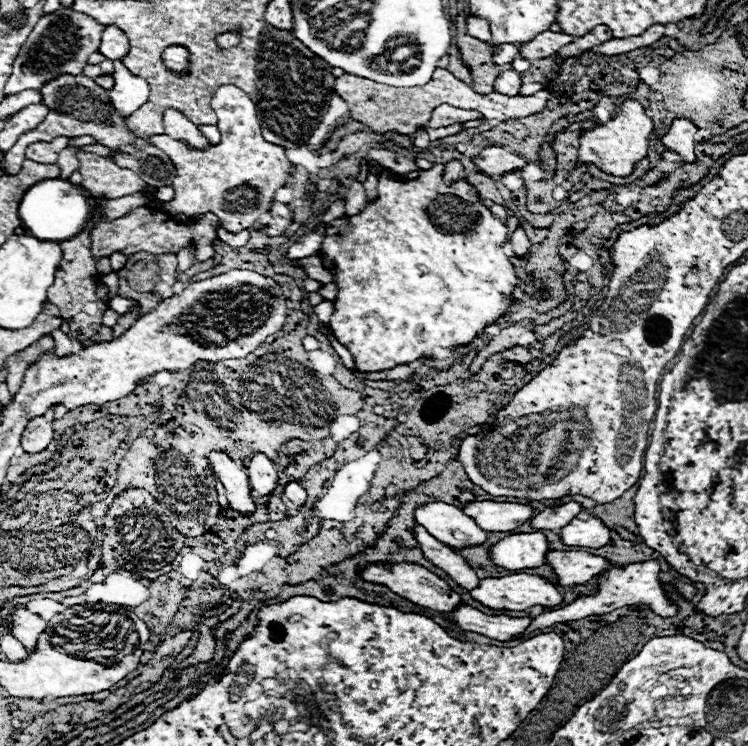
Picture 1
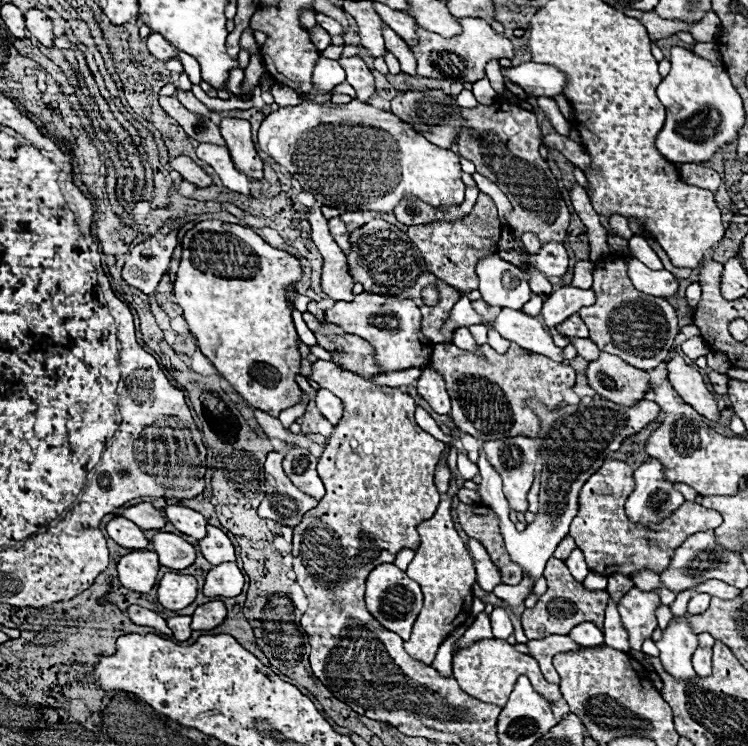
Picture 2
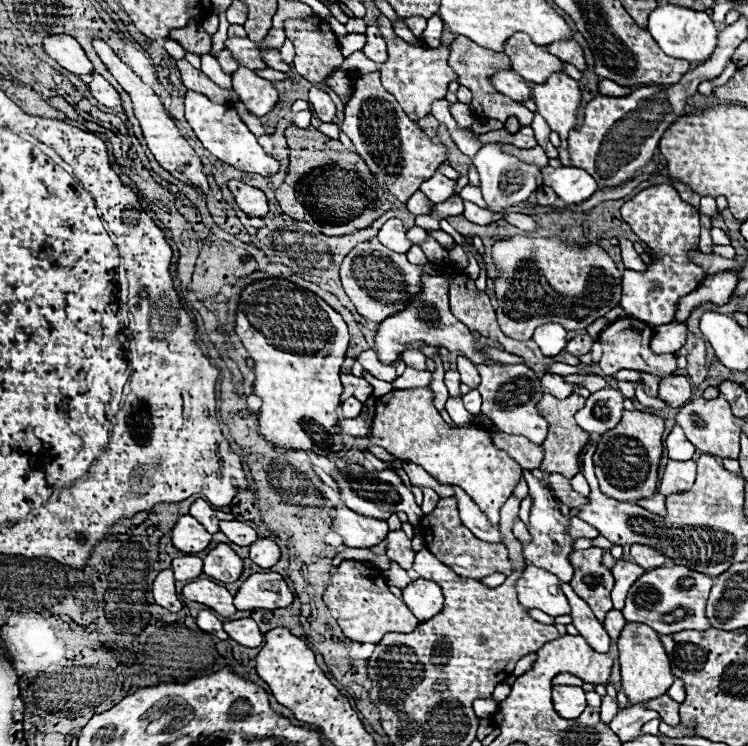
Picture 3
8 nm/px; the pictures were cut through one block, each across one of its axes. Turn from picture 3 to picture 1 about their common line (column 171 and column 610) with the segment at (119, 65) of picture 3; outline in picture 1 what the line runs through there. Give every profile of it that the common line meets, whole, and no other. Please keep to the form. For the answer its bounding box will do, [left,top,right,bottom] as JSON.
[578,100,652,176]

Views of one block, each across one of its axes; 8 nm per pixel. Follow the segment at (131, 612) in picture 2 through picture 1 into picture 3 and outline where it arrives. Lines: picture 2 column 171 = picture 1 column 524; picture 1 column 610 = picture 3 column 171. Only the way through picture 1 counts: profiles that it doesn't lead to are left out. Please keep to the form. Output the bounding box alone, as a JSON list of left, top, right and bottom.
[154,570,182,612]

